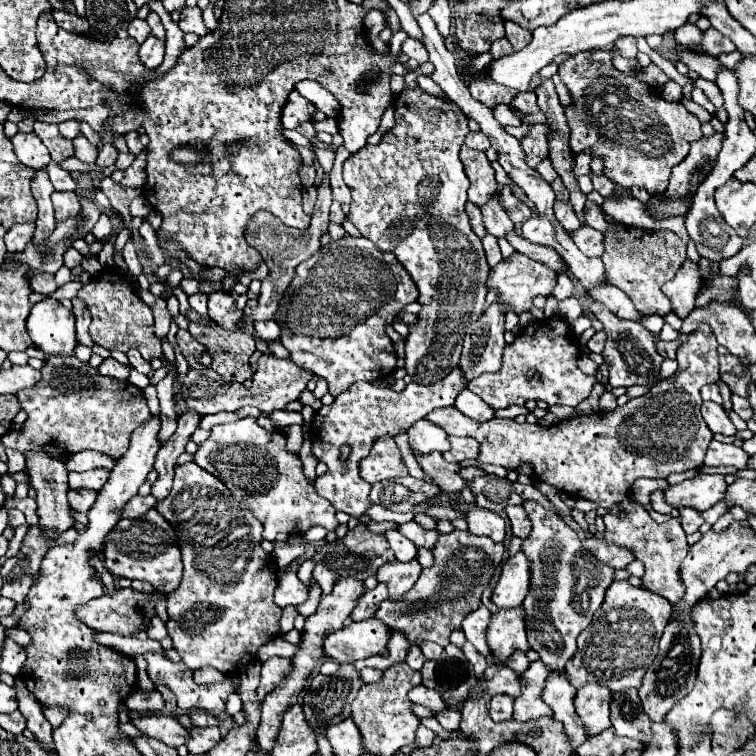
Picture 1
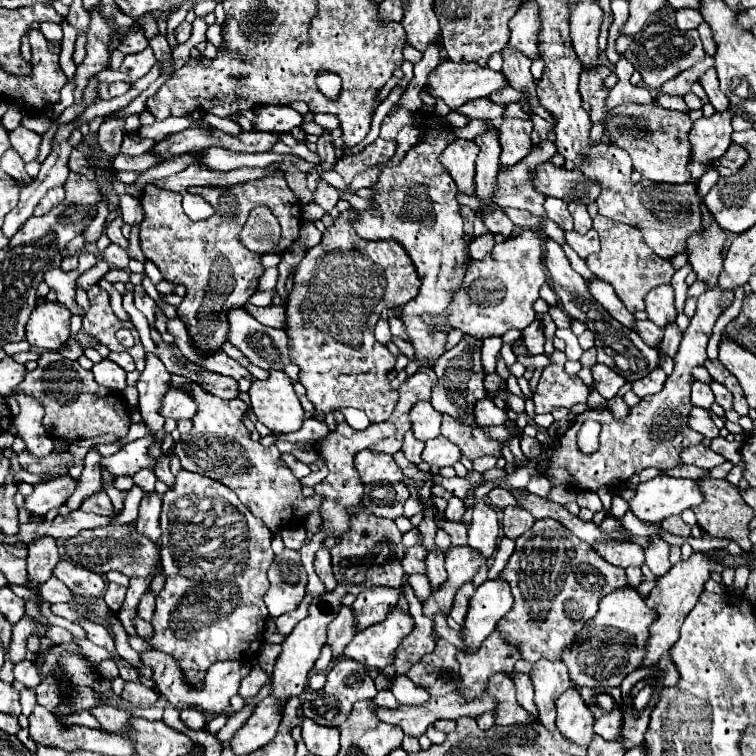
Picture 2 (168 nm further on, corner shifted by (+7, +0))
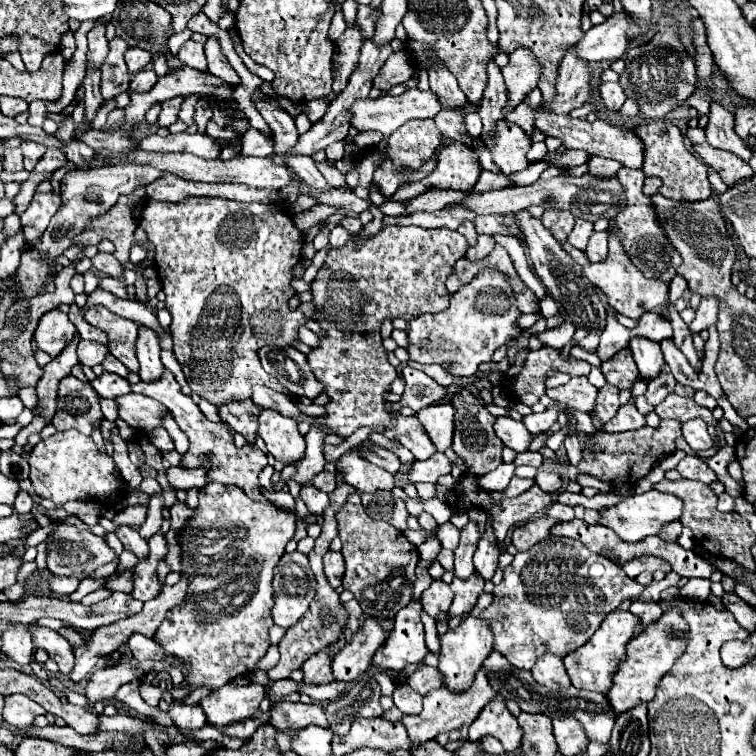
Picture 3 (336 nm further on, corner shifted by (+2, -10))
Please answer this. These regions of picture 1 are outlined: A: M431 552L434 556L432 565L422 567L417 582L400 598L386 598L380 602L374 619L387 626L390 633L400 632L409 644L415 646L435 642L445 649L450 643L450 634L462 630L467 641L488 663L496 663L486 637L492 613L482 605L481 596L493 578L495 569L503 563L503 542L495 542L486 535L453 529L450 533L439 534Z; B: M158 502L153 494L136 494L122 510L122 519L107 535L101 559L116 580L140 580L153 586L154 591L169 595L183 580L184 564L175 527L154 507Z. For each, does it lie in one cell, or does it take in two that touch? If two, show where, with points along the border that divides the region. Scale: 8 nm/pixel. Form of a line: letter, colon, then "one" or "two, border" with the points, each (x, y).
A: two, border (481, 605), (462, 620), (462, 629)
B: two, border (153, 507), (139, 517), (122, 518)

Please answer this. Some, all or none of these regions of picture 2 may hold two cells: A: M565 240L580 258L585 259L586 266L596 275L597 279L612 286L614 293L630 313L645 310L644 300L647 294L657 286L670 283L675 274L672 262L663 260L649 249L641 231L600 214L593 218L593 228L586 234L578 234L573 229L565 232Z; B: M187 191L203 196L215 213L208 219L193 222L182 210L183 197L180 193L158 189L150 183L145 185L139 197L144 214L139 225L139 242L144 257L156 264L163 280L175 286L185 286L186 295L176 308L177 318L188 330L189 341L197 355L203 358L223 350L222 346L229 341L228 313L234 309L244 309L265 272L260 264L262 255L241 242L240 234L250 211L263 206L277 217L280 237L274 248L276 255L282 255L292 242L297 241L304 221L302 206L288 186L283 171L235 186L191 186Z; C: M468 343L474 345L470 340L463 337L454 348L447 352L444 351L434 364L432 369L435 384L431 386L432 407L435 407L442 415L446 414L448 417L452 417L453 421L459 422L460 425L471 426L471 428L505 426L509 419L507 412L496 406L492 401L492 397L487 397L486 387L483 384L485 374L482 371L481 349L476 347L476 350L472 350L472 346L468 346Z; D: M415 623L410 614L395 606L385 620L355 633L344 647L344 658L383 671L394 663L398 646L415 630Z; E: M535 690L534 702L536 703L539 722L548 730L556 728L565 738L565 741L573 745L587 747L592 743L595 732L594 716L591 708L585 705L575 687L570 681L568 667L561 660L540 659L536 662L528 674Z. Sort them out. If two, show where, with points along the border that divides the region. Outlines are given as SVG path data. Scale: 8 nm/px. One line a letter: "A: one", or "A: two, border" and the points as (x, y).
A: two, border (593, 227), (598, 234), (600, 249), (585, 259)
B: one
C: two, border (486, 397), (480, 399), (473, 406), (474, 419), (481, 427)
D: one
E: two, border (572, 687), (568, 687), (555, 700), (556, 727)

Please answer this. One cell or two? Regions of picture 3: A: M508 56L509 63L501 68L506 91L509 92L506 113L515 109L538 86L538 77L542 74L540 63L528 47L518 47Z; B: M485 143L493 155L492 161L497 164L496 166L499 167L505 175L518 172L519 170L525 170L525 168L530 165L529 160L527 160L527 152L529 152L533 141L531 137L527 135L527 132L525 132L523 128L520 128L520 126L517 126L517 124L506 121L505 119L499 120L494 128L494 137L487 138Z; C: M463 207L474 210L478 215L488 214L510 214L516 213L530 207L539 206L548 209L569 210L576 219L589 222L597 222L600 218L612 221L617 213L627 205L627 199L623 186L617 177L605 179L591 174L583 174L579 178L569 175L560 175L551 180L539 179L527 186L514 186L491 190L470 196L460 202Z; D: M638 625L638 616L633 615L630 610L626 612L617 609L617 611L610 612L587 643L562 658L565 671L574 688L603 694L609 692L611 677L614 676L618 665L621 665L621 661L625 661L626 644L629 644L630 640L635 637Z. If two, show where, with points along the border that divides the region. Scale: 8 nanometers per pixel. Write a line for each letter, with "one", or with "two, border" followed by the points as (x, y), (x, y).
A: one
B: one
C: one
D: one

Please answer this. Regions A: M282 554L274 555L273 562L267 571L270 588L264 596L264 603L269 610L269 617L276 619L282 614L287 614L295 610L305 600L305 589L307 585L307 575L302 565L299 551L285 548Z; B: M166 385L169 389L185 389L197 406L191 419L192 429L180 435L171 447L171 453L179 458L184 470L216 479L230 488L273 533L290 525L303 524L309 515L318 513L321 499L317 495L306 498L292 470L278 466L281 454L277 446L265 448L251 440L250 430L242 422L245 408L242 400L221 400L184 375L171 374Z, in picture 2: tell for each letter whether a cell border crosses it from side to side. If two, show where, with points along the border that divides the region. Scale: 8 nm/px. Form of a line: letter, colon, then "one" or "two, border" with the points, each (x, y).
A: one
B: one

